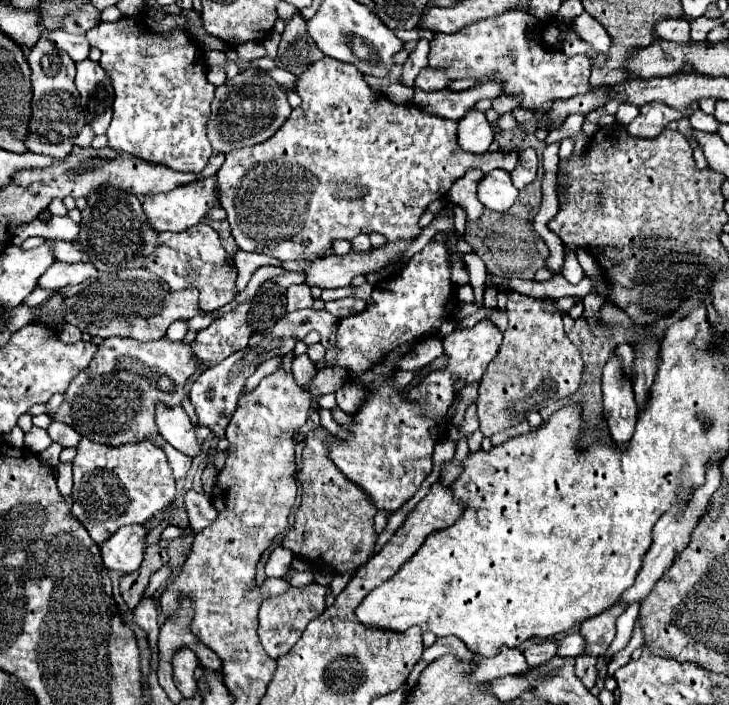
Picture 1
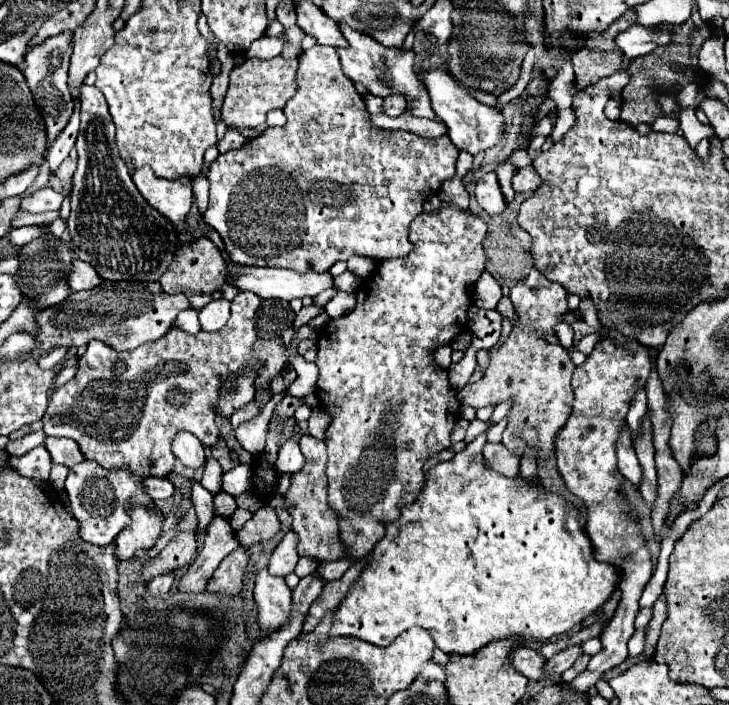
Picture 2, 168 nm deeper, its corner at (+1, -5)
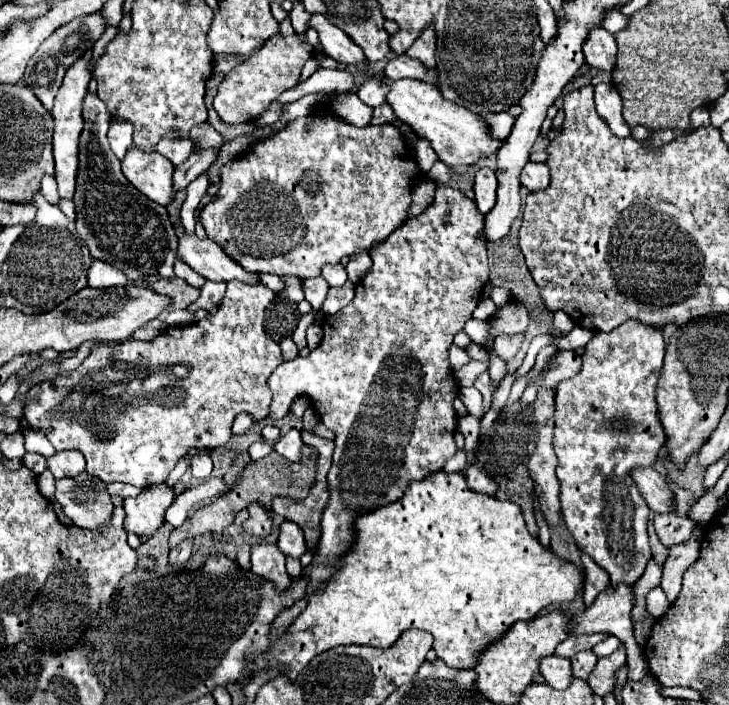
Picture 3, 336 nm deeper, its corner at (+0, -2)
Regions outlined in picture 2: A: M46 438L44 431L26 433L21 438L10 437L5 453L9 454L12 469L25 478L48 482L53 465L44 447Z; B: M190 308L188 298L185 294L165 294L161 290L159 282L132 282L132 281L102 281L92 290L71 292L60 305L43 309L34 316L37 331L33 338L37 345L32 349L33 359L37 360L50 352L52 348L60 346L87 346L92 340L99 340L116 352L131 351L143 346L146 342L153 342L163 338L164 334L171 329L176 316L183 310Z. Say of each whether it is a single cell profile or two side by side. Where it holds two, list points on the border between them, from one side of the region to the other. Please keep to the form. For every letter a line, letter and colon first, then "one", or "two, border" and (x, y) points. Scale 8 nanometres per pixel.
A: two, border (43, 445), (36, 445), (22, 455), (9, 457)
B: one

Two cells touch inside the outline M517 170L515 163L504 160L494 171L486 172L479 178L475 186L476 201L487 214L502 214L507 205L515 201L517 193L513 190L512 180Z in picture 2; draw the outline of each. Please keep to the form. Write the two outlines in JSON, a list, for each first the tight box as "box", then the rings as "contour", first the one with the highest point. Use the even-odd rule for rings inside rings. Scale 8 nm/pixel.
[{"box":[493,160,519,205],"contour":[[[504,160],[504,162],[500,162],[493,171],[497,174],[500,189],[502,190],[502,195],[504,196],[504,201],[506,201],[506,205],[515,201],[517,193],[513,190],[512,180],[516,175],[517,170],[519,169],[515,166],[515,163],[511,163],[510,160]]]},{"box":[475,171,507,216],"contour":[[[493,171],[486,172],[477,182],[475,195],[480,207],[491,216],[502,214],[507,205],[500,189],[497,174]]]}]

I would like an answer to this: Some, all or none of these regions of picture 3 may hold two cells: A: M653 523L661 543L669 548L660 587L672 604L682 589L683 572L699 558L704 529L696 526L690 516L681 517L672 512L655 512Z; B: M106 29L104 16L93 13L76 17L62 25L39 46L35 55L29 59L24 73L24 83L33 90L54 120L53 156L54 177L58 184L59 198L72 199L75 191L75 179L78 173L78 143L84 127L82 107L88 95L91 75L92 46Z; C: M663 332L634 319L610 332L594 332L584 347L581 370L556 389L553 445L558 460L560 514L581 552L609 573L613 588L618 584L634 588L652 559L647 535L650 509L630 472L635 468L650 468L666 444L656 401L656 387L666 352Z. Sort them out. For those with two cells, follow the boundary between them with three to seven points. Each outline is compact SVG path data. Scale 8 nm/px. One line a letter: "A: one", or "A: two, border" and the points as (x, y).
A: two, border (696, 526), (684, 541), (674, 544), (669, 548)
B: two, border (91, 48), (87, 48), (66, 70), (50, 111)
C: one

